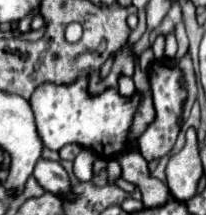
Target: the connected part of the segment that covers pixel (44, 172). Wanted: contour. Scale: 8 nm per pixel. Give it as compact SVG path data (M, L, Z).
M39 159L33 171L35 179L39 181L41 187L45 187L45 191L49 193L63 193L65 197L69 197L69 177L67 171L57 163L57 161L49 161L49 159Z

